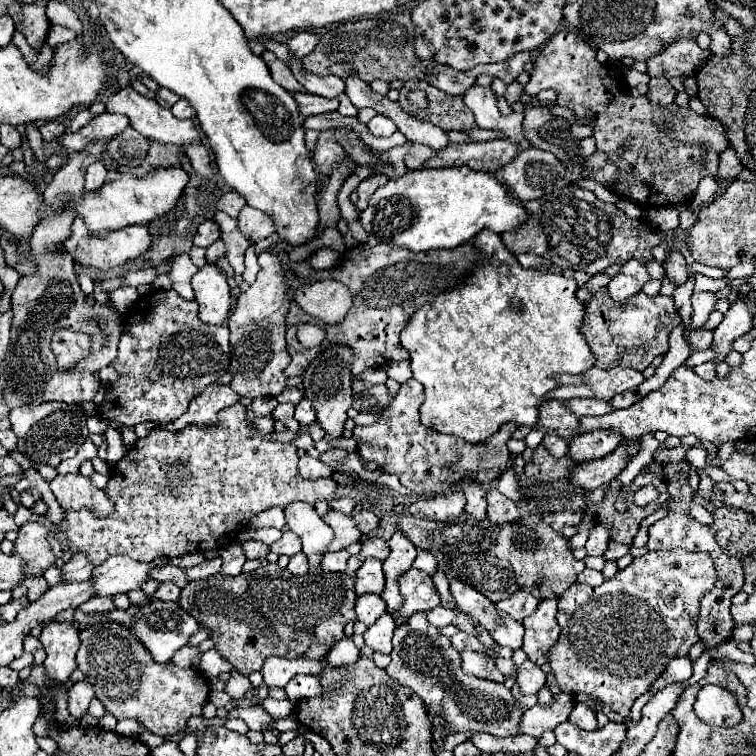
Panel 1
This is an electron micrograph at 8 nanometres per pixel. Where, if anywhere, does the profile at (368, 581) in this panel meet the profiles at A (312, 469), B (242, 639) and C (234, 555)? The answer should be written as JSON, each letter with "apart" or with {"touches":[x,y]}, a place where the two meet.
{"A":"apart","B":{"touches":[354,585]},"C":"apart"}

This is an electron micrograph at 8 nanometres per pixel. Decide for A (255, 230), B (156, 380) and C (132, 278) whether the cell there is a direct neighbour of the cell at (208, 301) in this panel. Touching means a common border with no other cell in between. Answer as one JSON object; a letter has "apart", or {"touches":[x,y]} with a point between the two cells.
{"A":"apart","B":{"touches":[203,321]},"C":"apart"}

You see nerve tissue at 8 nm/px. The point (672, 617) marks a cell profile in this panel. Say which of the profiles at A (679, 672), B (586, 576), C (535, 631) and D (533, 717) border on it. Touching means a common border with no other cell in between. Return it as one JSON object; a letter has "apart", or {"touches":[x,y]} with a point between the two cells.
{"A":{"touches":[664,669]},"B":{"touches":[591,585]},"C":{"touches":[559,630]},"D":{"touches":[567,693]}}

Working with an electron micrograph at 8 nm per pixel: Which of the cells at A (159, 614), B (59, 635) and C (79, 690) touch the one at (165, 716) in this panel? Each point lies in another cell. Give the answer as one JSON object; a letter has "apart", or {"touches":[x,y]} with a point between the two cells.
{"A":{"touches":[145,648]},"B":{"touches":[77,650]},"C":{"touches":[92,686]}}

